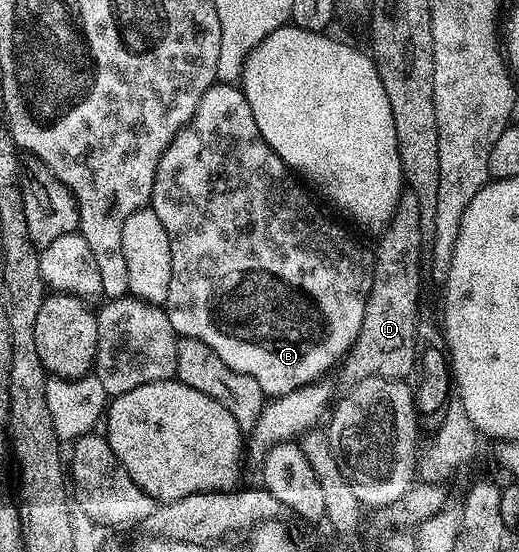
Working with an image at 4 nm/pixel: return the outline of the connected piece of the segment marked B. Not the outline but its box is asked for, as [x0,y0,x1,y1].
[149,84,375,396]

